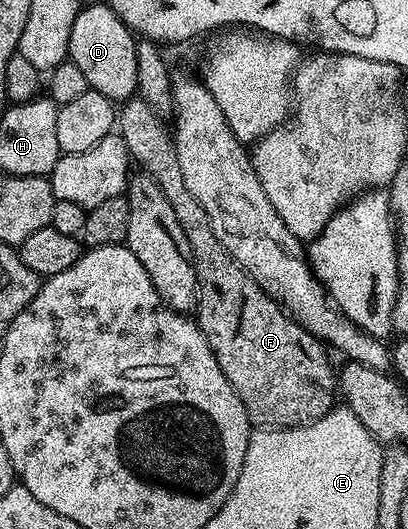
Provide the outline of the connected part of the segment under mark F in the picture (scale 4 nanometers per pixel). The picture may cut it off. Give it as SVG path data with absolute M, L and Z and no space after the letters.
M138 97L126 100L117 111L117 131L123 136L127 151L138 166L139 163L143 166L140 167L142 174L157 181L169 205L173 205L177 221L181 221L181 233L185 233L185 241L189 241L189 258L195 267L199 286L197 322L205 341L209 341L209 349L213 349L213 357L217 357L217 365L221 365L221 373L225 373L229 385L233 385L237 397L241 397L241 405L245 405L245 413L252 424L266 425L271 429L303 427L306 423L325 417L337 403L337 375L333 367L331 371L331 363L327 360L328 348L299 326L270 295L265 294L225 249L225 245L217 241L217 233L213 233L213 225L209 225L209 213L201 209L197 197L189 193L189 188L181 178L175 141L168 124L166 127L163 123L166 123L164 116L158 115L146 101Z

